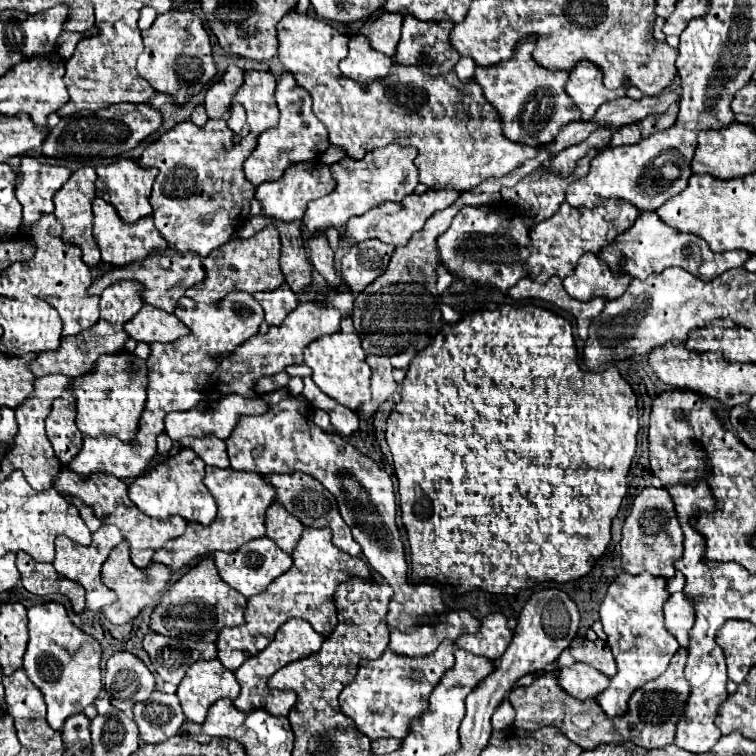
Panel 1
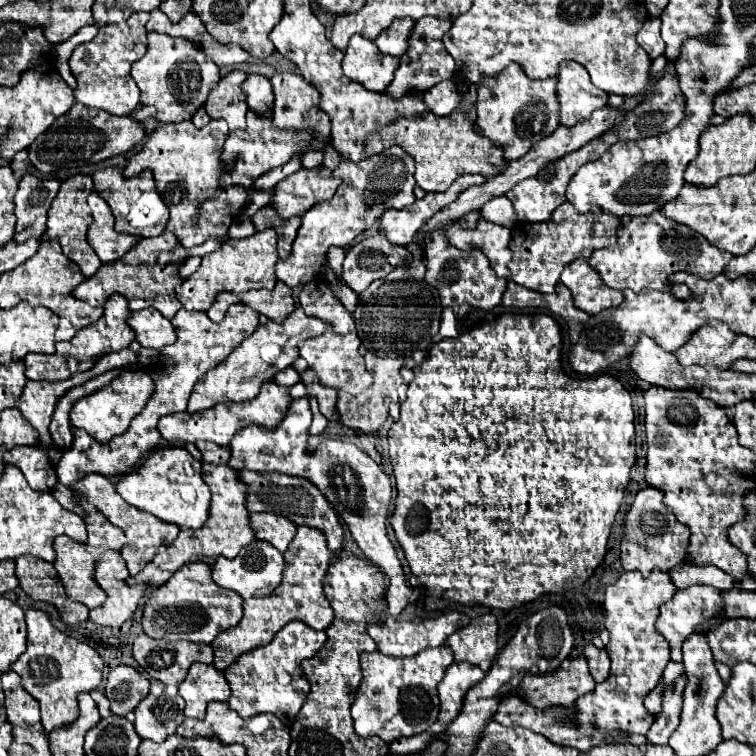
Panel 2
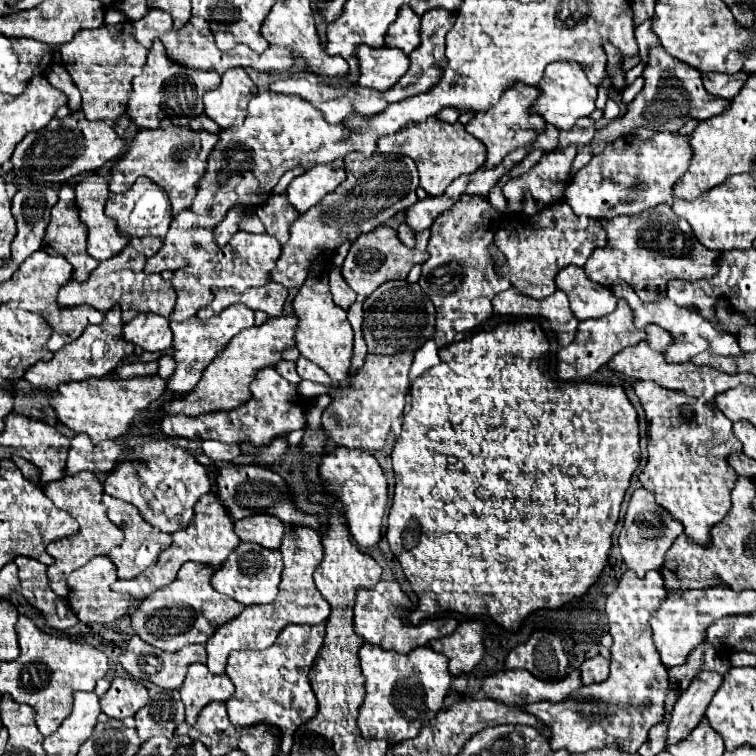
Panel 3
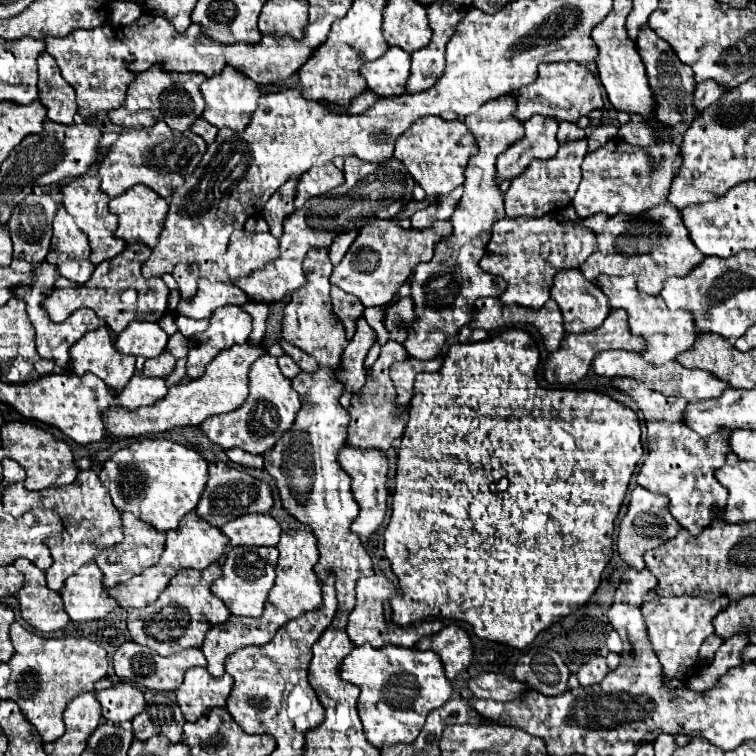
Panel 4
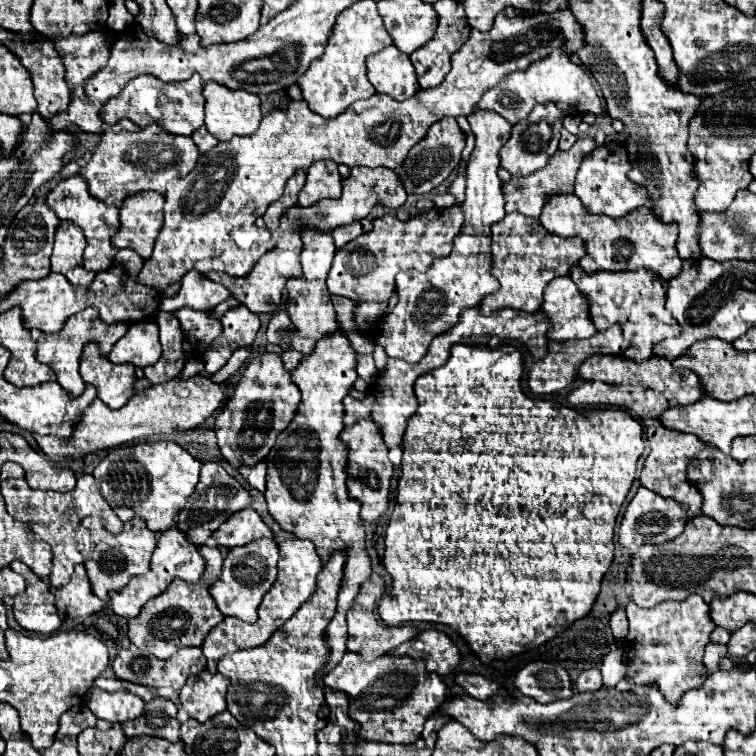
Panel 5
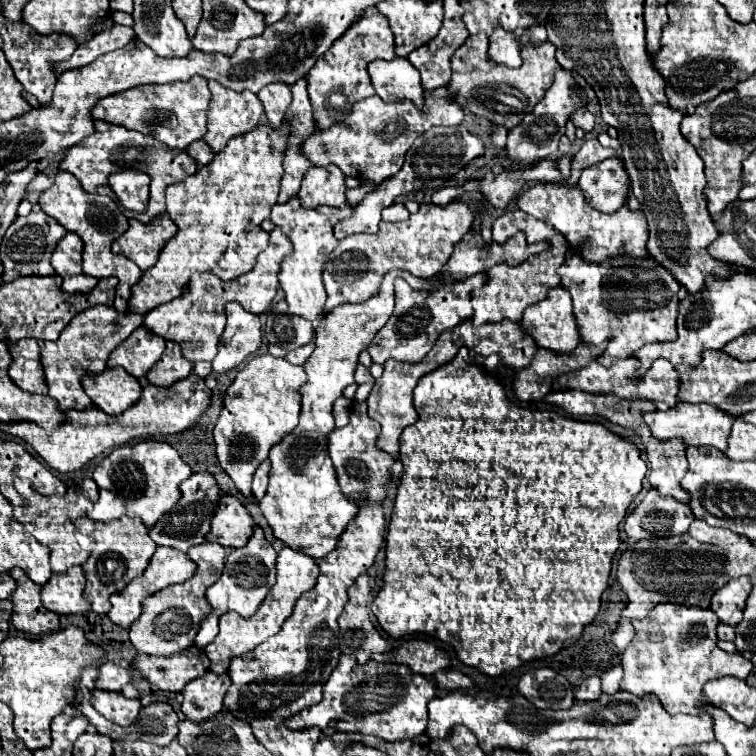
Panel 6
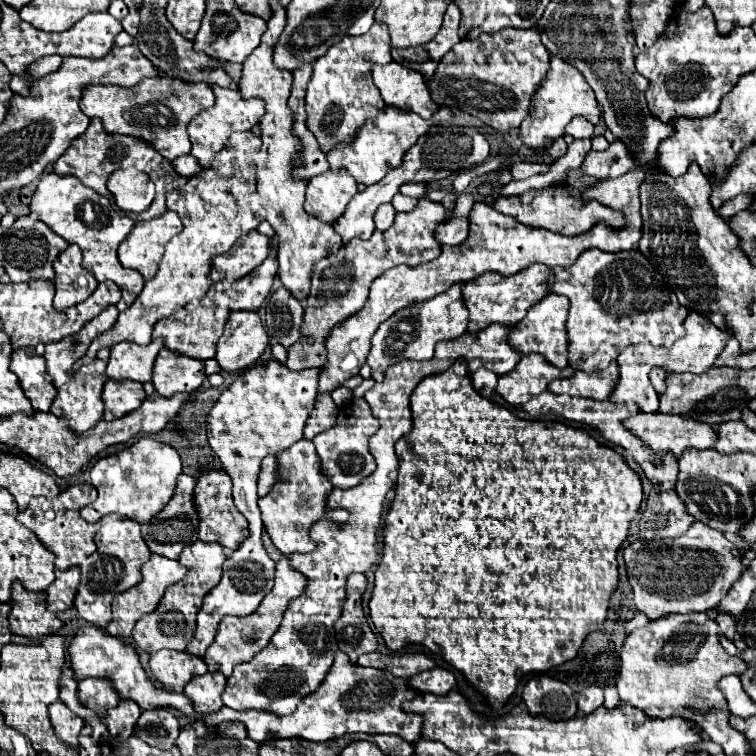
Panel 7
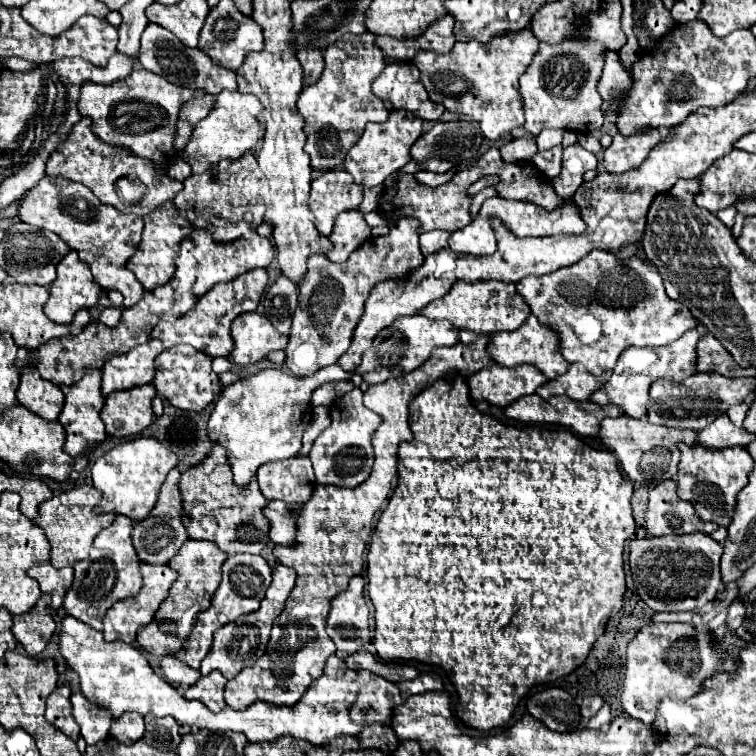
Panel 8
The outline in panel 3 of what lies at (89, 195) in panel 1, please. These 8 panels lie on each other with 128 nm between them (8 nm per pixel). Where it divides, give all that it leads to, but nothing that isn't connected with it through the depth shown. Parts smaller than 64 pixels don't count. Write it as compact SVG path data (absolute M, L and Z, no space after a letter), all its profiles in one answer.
M62 186L58 194L58 202L52 208L52 218L42 242L42 250L46 250L52 256L64 256L72 264L72 278L78 282L88 280L90 272L98 266L98 262L88 256L86 252L86 226L80 222L76 204L74 204L74 186Z

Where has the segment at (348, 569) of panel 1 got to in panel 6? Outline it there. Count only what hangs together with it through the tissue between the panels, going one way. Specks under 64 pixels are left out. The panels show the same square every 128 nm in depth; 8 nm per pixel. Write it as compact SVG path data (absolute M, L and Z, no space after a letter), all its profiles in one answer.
M288 546L282 548L282 552L278 554L276 568L278 568L276 584L270 588L266 600L260 604L260 608L256 610L254 616L244 620L242 616L236 616L236 614L224 614L220 618L220 632L218 632L218 636L214 638L212 644L208 644L204 648L206 656L210 658L210 670L214 674L226 674L228 672L228 664L230 664L230 660L234 656L244 656L244 654L252 652L258 644L262 644L264 640L274 636L282 628L282 622L292 614L292 608L294 608L296 600L304 592L314 588L316 578L318 578L318 566L316 566L314 558L310 558L310 556L306 556L306 554L298 552L298 550L292 550Z

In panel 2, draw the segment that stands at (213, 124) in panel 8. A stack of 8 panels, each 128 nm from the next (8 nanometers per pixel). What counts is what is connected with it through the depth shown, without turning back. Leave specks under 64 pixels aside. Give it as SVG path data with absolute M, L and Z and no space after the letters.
M234 70L228 72L220 84L208 94L208 100L204 104L208 116L212 120L226 120L229 130L244 129L246 126L246 94L242 92L242 82L246 80L246 72Z

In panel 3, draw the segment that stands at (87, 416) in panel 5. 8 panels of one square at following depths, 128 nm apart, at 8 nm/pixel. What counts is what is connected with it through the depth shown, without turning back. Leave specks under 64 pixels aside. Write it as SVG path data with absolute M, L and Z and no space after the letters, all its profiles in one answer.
M278 316L278 318L268 318L268 322L262 324L260 328L252 326L240 332L240 336L236 336L236 340L232 340L232 344L228 344L228 348L224 348L224 352L216 360L212 360L212 364L208 364L204 376L200 378L200 384L196 384L196 388L192 388L192 392L188 392L184 400L166 402L162 406L162 412L156 414L154 420L166 414L200 416L208 412L232 410L244 404L246 400L250 400L252 396L250 382L254 380L254 374L264 366L274 366L278 360L282 360L282 350L286 346L294 346L296 322L298 322L296 316Z

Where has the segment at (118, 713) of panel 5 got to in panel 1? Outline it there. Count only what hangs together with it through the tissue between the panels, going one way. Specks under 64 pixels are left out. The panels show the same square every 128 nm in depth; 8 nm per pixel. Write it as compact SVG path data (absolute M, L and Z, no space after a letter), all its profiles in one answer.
M116 652L106 664L104 688L114 708L130 712L136 702L148 700L154 690L154 676L132 652Z

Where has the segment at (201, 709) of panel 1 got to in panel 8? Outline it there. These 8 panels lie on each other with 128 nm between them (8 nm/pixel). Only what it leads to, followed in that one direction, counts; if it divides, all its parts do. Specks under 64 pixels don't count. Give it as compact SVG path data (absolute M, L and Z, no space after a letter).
M210 672L208 676L202 676L196 684L188 686L188 690L184 692L184 698L200 700L212 712L220 712L226 706L224 686L226 686L226 678L220 676L220 672Z

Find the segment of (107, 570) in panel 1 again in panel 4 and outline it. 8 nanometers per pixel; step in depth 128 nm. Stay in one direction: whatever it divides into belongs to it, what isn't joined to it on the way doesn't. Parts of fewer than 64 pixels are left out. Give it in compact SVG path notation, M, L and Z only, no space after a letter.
M94 562L80 566L80 570L70 576L60 590L64 610L70 620L100 620L118 608L116 600L104 592L102 572Z

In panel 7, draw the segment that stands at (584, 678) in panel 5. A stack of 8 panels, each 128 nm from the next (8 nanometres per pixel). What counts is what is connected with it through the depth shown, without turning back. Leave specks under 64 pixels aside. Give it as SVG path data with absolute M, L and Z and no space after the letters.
M588 686L578 696L578 714L592 714L604 702L604 692L600 686Z

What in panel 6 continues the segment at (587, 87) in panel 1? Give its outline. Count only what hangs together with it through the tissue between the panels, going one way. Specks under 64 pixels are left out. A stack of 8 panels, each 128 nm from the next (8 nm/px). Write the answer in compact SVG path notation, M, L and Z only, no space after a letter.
M474 34L468 36L468 40L452 54L452 78L446 88L452 100L466 112L470 110L476 116L512 130L516 124L520 124L520 120L524 120L526 114L532 112L532 108L542 100L544 92L552 86L554 72L560 68L554 52L556 48L548 40L544 44L524 44L524 52L520 52L522 66L512 70L490 62L488 36Z

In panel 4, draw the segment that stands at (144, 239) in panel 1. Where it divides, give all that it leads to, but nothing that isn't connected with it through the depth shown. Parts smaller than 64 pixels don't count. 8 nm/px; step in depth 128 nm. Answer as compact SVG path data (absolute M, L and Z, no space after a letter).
M84 174L76 180L70 180L68 184L62 184L60 186L60 204L66 208L66 212L76 220L76 224L80 226L80 230L88 236L90 240L90 262L92 264L100 264L104 260L110 260L112 256L116 256L124 246L126 242L116 238L114 232L118 228L118 216L112 214L108 210L108 196L100 190L100 178L98 176L90 176L90 174Z

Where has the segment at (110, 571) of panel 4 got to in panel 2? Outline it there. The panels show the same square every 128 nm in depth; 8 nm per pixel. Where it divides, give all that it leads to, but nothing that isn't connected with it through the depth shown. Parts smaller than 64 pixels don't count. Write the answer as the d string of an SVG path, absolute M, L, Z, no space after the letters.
M88 474L88 476L84 476L82 480L78 480L78 482L74 484L74 488L76 488L78 492L82 492L90 502L94 502L96 508L98 508L114 526L118 526L118 528L124 530L128 542L126 542L126 546L120 550L120 554L122 554L122 558L124 558L124 562L126 562L126 568L128 568L130 576L136 576L136 574L144 568L144 564L148 564L148 562L156 556L156 552L168 548L168 546L174 542L174 538L178 536L178 532L180 532L178 526L166 524L166 522L158 520L156 516L152 516L152 514L148 514L148 512L140 512L138 508L132 508L132 506L114 490L114 484L112 484L108 478L104 478L102 474Z

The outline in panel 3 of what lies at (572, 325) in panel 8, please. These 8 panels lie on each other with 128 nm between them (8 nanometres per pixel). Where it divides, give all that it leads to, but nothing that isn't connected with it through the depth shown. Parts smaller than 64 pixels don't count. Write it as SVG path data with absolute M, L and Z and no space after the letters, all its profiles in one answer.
M614 284L610 288L614 292L616 298L624 298L632 312L634 312L634 326L638 330L642 330L646 324L656 324L660 328L664 328L666 332L670 332L672 336L672 344L668 346L668 350L664 352L664 360L668 360L670 364L680 364L680 362L688 362L692 356L700 354L702 350L710 350L712 354L720 354L720 356L740 356L744 354L738 346L738 340L734 334L728 332L716 332L700 314L690 312L688 308L680 308L676 304L672 304L672 300L662 298L656 302L642 302L636 292L632 292L632 288L628 288L628 284Z

